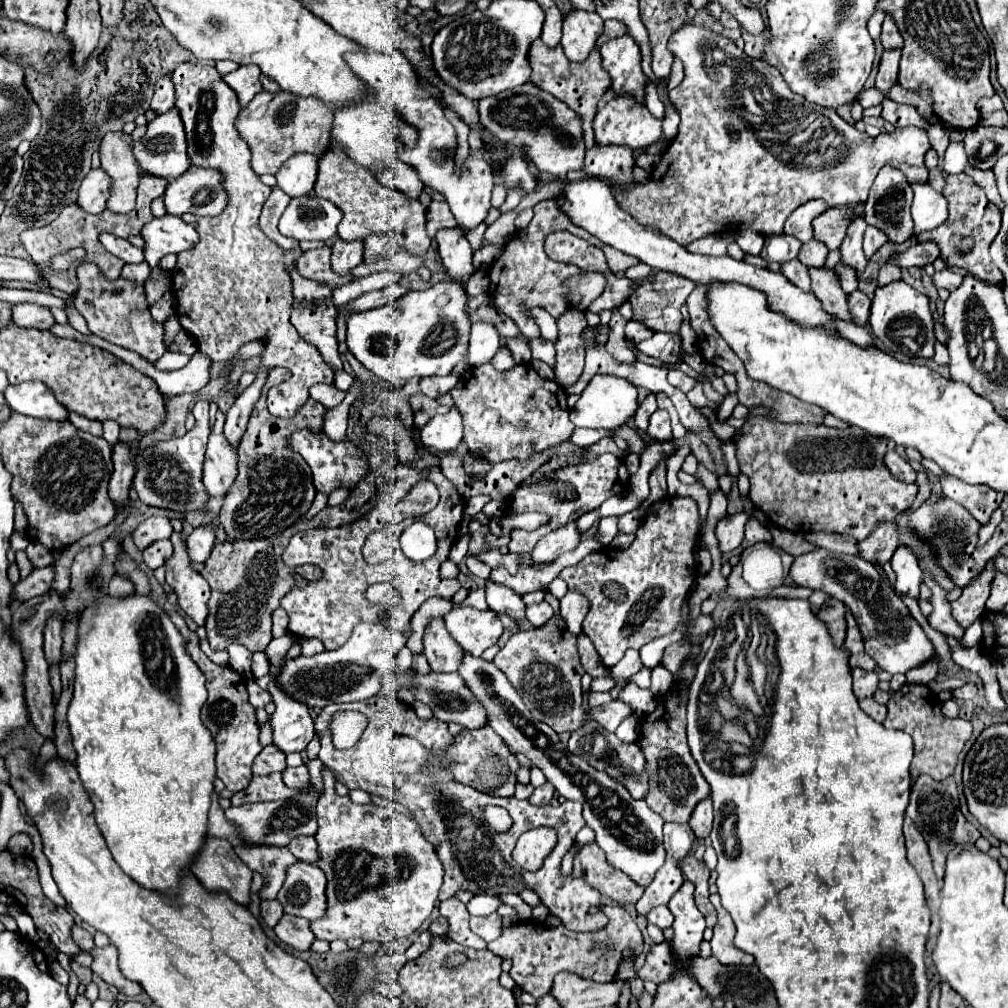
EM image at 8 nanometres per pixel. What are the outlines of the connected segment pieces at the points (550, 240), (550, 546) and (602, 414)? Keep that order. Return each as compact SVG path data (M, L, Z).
M569 232L549 234L545 239L544 249L552 260L573 263L587 272L603 274L603 250Z
M569 522L563 528L547 534L545 538L541 538L541 542L531 552L533 564L547 564L547 562L555 560L557 556L561 556L563 552L577 548L579 538L581 538L581 534L577 532L575 522Z
M593 376L575 408L571 408L571 422L581 428L617 428L625 424L637 410L637 388L617 376Z

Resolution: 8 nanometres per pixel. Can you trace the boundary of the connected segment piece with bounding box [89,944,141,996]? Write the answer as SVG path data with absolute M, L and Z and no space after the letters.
M107 944L105 948L93 948L89 954L93 956L91 970L97 976L101 976L107 984L117 986L119 992L123 992L127 996L137 996L141 992L141 986L137 982L133 982L133 980L127 980L123 976L123 972L119 970L117 948L113 944Z

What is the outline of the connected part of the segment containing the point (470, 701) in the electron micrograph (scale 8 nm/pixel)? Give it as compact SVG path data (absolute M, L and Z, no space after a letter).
M419 674L415 698L429 704L435 718L443 722L457 722L465 728L487 726L487 712L459 674Z

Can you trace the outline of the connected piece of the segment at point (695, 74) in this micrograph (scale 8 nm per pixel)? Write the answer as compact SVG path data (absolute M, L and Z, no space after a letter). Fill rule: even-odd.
M683 26L681 30L677 30L671 40L669 40L669 50L679 58L683 60L685 64L685 80L669 92L669 100L673 102L673 106L679 110L681 114L681 124L679 124L679 134L677 138L673 140L673 144L667 148L667 152L663 154L659 166L651 172L651 180L647 184L633 184L629 190L625 192L619 192L613 188L613 194L619 202L619 206L629 212L639 224L643 226L651 226L655 230L661 230L667 238L687 246L691 244L693 240L697 238L705 238L709 234L717 234L717 232L737 232L737 230L755 230L755 232L763 232L765 236L773 236L773 234L783 234L783 222L787 220L787 216L799 208L803 202L809 202L809 200L815 200L815 198L821 198L825 200L829 206L845 206L845 204L853 204L853 202L865 202L867 200L867 194L869 194L869 188L875 180L875 174L883 168L883 166L893 166L897 170L901 170L907 178L907 182L927 182L927 168L925 168L925 162L923 162L923 156L925 152L929 150L929 140L927 140L927 132L921 130L921 128L915 128L915 126L907 126L907 128L897 128L895 132L885 132L885 134L879 134L877 138L869 138L867 134L863 134L857 142L853 142L851 150L845 150L845 160L837 162L837 164L813 164L813 150L811 150L811 104L809 102L803 102L803 100L793 100L789 104L789 110L787 110L787 82L783 80L783 76L779 74L779 70L775 70L773 66L761 62L761 60L755 60L755 58L749 58L747 54L743 54L743 50L739 50L731 40L727 40L723 34L715 34L707 28L697 28L697 26Z

